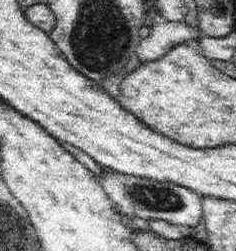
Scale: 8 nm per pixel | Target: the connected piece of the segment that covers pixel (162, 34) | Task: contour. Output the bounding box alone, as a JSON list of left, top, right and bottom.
[136,19,200,63]

